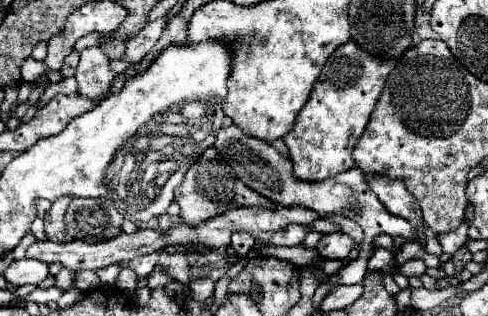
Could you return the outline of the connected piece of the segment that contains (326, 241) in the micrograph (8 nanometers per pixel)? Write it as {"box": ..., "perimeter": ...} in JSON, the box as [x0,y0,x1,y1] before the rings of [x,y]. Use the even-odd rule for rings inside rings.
{"box":[317,231,355,259],"perimeter":[[[341,231],[327,233],[317,243],[319,255],[323,255],[327,259],[345,259],[353,247],[355,247],[353,239]]]}

